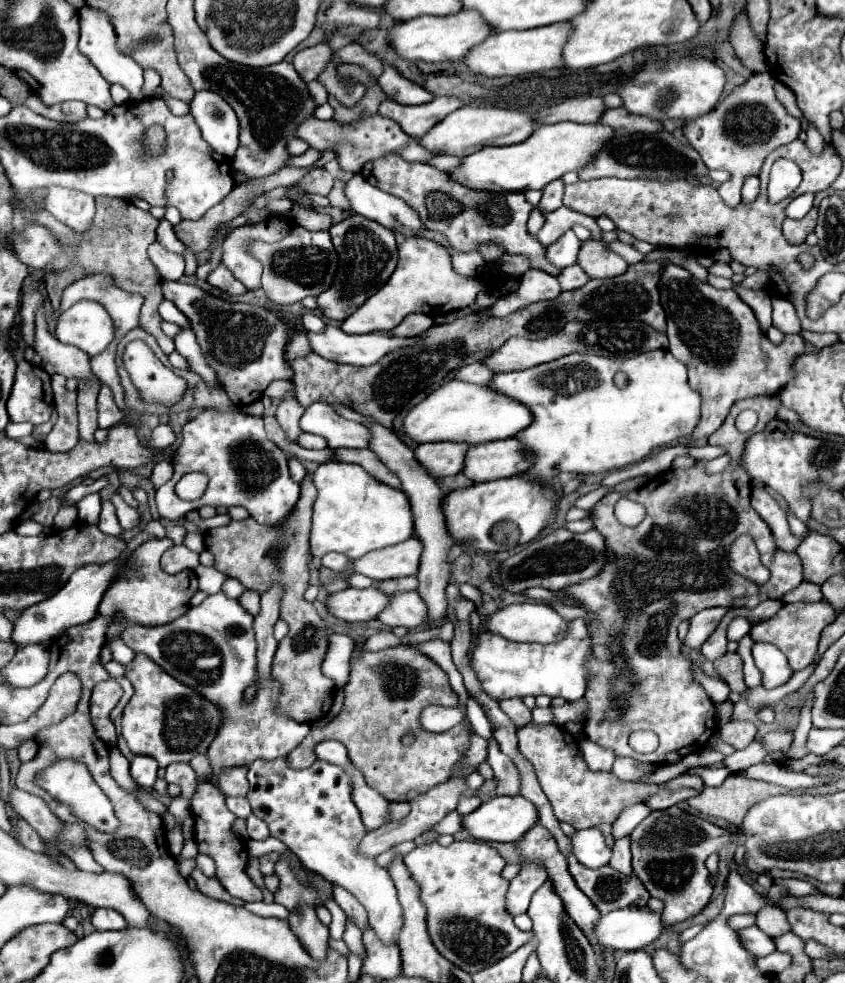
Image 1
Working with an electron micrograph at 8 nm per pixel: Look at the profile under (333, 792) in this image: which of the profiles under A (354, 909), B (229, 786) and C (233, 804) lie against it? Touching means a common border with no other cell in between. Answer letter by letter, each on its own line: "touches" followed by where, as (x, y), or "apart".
A: touches (356, 898)
B: touches (247, 780)
C: touches (249, 804)

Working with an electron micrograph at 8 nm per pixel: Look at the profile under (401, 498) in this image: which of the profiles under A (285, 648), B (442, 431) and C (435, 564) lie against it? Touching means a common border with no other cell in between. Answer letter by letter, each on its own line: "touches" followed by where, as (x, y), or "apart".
A: touches (311, 514)
B: apart
C: touches (411, 509)

